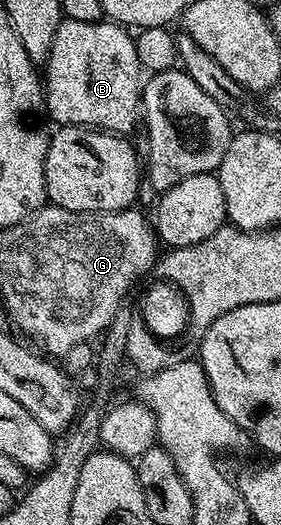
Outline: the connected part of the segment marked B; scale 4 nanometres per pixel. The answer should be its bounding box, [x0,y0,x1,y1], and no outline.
[43,18,143,136]

